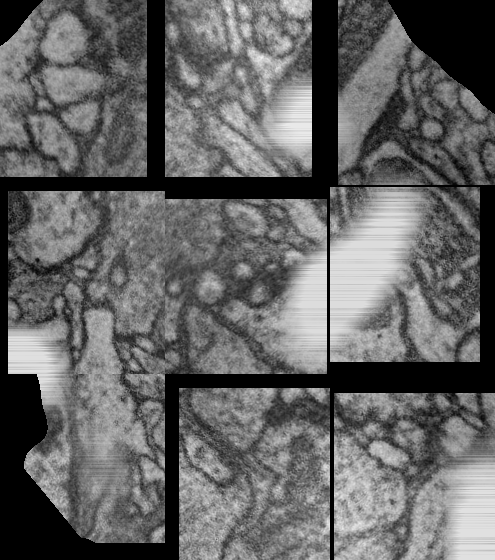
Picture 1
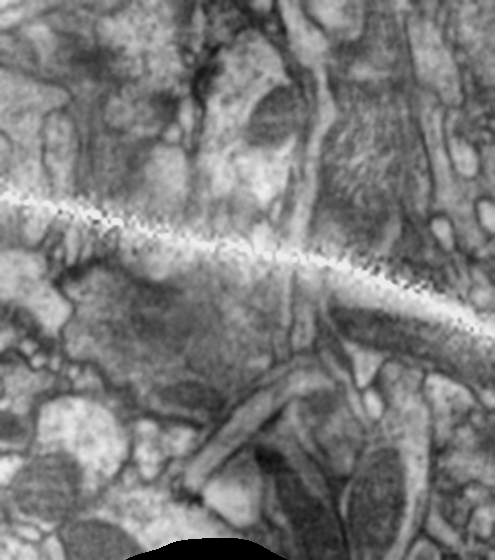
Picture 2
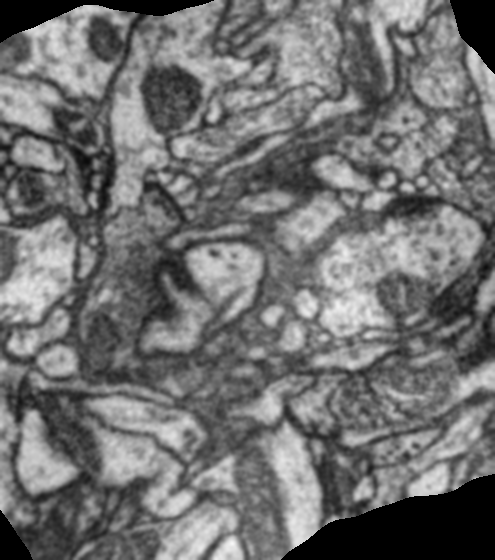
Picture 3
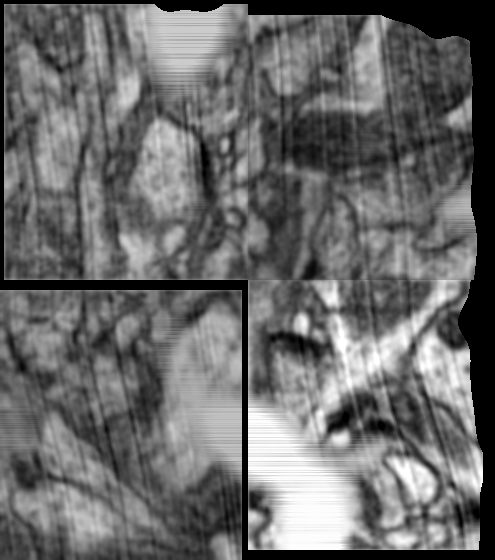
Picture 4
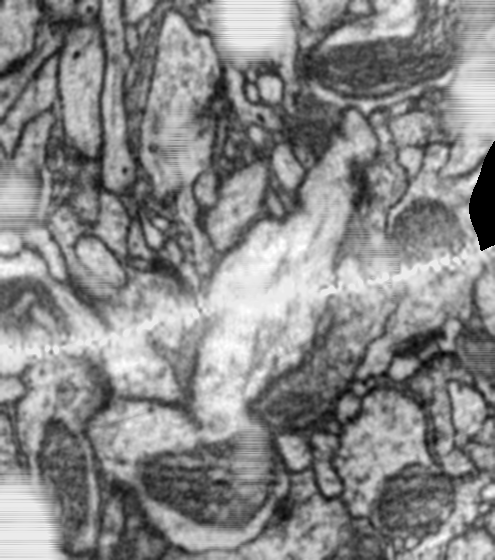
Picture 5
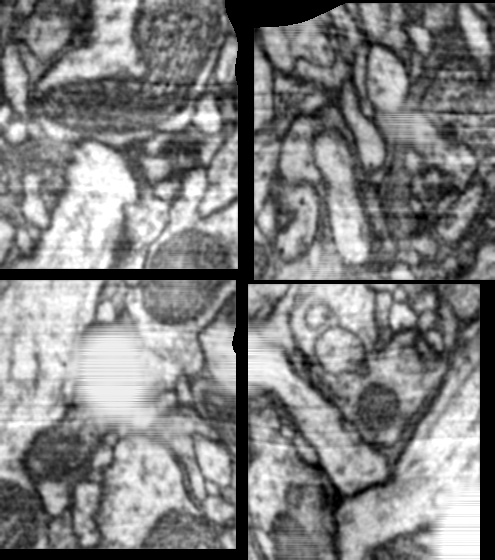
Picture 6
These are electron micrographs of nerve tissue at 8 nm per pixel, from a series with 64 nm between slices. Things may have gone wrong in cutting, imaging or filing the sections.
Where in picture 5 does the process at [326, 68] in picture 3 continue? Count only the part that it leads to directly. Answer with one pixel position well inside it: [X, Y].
[433, 119]

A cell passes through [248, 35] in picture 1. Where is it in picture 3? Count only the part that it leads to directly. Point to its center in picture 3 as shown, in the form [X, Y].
[56, 447]

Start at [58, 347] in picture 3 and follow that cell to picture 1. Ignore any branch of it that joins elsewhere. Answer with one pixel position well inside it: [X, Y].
[85, 117]

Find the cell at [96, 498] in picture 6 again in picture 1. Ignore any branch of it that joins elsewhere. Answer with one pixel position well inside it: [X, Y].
[47, 134]

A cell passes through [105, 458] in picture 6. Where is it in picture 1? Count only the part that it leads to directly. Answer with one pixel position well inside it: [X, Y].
[87, 258]

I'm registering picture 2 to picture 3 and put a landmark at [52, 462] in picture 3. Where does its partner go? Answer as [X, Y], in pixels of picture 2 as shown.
[249, 493]

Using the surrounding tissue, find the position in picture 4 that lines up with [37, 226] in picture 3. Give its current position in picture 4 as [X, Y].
[353, 512]

